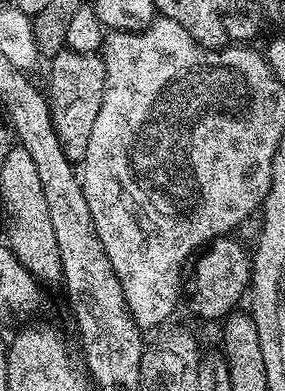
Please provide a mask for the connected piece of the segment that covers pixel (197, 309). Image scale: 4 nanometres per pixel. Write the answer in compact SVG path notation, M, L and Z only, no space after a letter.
M233 235L214 237L208 248L192 262L193 278L190 281L188 278L187 281L189 309L195 316L202 317L205 321L217 323L228 317L240 306L237 305L240 301L242 304L250 288L251 253L248 248L245 250L235 238L236 236Z

